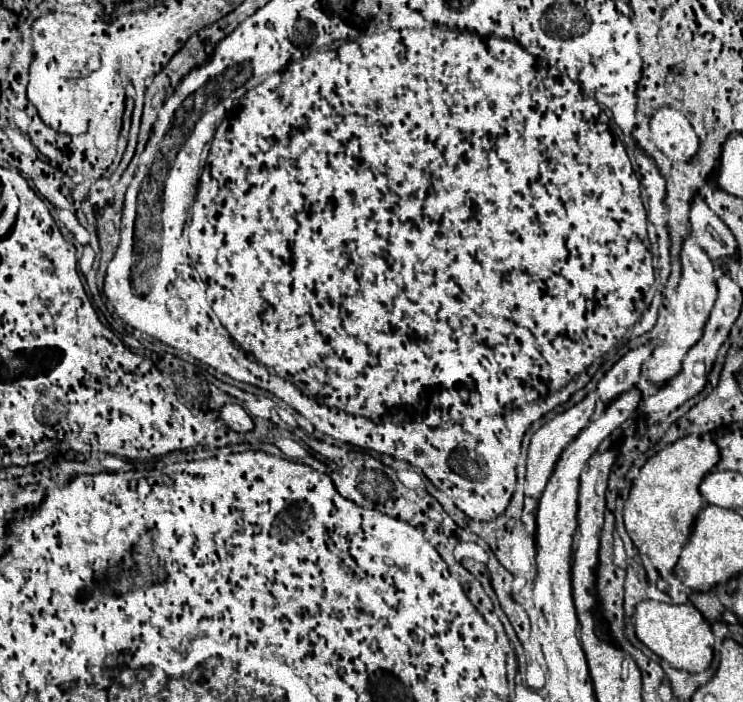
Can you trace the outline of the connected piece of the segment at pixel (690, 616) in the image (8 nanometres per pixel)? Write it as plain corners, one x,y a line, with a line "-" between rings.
650,599
640,601
636,605
636,615
634,615
634,633
644,647
656,653
670,667
688,673
698,673
710,665
714,635
710,631
710,623
704,621
700,611
690,603
670,605
670,603
650,601

